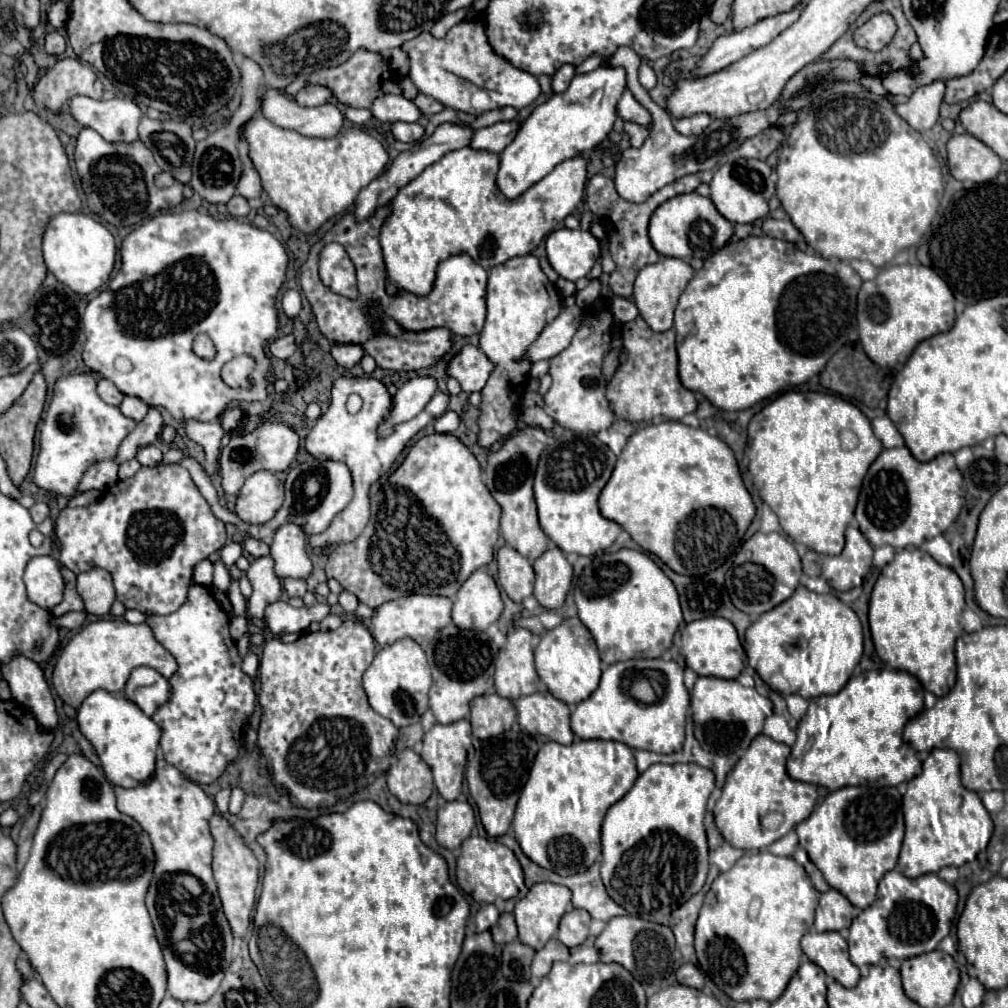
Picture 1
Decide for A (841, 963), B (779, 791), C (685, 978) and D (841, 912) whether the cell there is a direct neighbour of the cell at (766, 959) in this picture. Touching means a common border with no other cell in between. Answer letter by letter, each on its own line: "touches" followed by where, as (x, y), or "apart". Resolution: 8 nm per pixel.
A: touches (800, 944)
B: touches (756, 851)
C: touches (701, 970)
D: touches (817, 904)

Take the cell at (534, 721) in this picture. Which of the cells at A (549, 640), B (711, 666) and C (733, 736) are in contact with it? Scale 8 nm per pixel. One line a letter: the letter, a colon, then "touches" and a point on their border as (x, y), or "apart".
A: touches (559, 699)
B: apart
C: apart

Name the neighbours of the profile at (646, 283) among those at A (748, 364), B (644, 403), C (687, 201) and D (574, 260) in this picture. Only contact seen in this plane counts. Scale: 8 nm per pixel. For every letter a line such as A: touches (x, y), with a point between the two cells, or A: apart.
A: touches (679, 297)
B: touches (650, 327)
C: touches (674, 257)
D: apart

